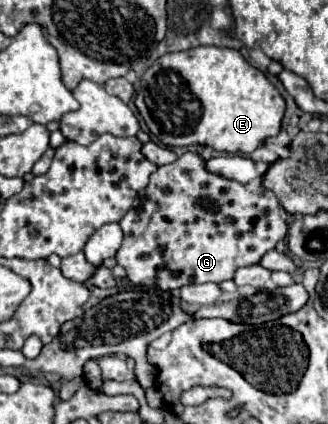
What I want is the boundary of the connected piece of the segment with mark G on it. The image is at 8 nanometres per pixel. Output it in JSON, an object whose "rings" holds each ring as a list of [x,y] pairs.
{"rings":[[[185,153],[181,155],[175,163],[169,163],[169,165],[163,165],[159,167],[153,175],[151,175],[151,181],[149,185],[139,191],[139,195],[135,197],[135,203],[133,207],[129,209],[129,213],[119,221],[121,229],[123,229],[123,245],[119,247],[115,259],[117,263],[127,271],[127,277],[135,283],[135,285],[141,285],[141,287],[159,287],[163,291],[171,291],[171,289],[179,289],[183,285],[193,285],[193,283],[221,283],[225,279],[233,279],[233,273],[243,267],[243,265],[255,265],[259,263],[259,259],[271,251],[277,241],[285,239],[287,235],[287,223],[283,219],[283,207],[279,205],[277,197],[273,191],[265,189],[261,183],[253,181],[253,183],[247,183],[247,185],[241,185],[237,181],[231,181],[231,179],[225,179],[225,177],[219,177],[219,175],[213,175],[205,169],[205,161],[197,155],[197,153]]]}

